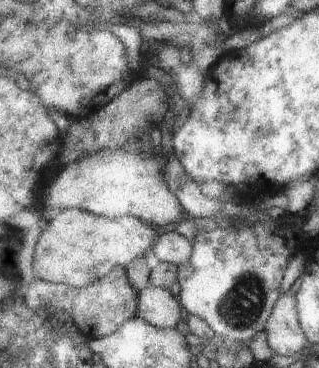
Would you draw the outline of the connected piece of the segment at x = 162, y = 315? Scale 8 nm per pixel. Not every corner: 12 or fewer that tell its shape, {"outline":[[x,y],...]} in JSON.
{"outline":[[151,283],[138,316],[159,329],[177,329],[186,310],[170,289]]}

